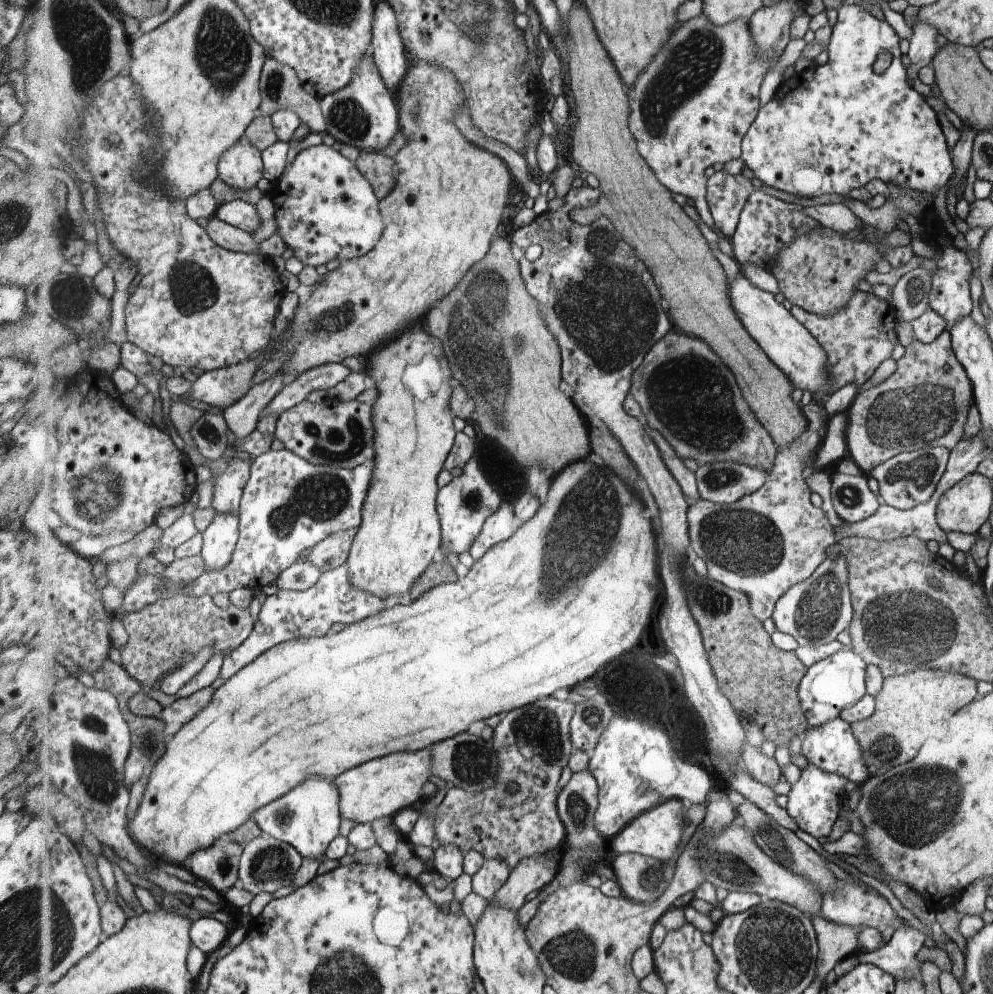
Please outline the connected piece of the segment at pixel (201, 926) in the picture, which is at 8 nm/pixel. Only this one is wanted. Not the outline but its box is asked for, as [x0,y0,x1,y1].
[192,917,230,956]

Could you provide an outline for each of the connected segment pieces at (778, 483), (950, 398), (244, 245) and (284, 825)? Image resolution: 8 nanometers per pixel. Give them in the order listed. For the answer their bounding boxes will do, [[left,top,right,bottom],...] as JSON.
[[689,430,837,622],[848,331,972,475],[205,215,261,254],[255,778,341,858]]

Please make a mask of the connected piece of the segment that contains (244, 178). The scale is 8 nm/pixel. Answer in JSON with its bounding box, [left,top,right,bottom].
[218,142,264,196]

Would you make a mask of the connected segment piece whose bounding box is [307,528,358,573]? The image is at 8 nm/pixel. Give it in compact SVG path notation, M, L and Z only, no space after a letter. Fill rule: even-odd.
M358 528L353 530L341 531L313 546L307 557L307 561L315 564L322 573L329 572L334 568L339 568L347 562L351 554L351 547Z

